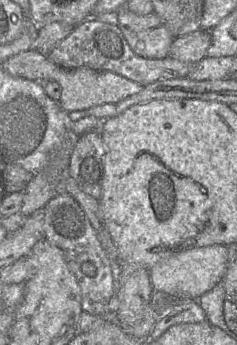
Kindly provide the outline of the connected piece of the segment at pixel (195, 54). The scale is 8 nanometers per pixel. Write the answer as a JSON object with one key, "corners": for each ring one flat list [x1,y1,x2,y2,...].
{"corners":[[198,29,176,37,171,45,169,56,186,63,196,63,207,56,211,43,210,30]]}

